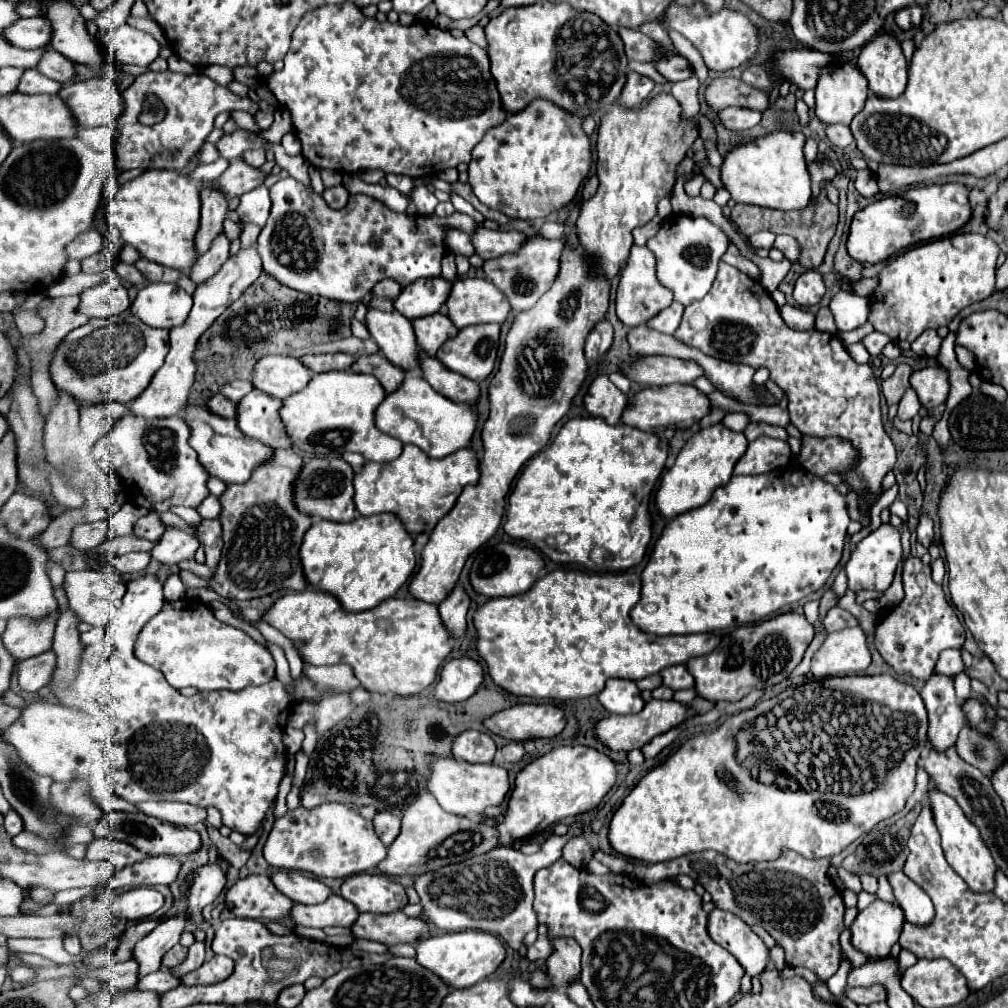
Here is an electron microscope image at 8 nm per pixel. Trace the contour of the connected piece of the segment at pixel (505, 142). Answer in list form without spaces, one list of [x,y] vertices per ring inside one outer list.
[[[536,98],[524,110],[508,114],[508,118],[500,126],[494,126],[484,134],[480,144],[476,144],[476,148],[472,150],[468,174],[472,192],[478,196],[482,204],[490,206],[492,210],[500,210],[510,218],[532,220],[546,218],[548,214],[558,212],[560,208],[570,204],[578,194],[580,186],[584,184],[584,180],[588,178],[590,168],[592,168],[590,138],[582,130],[580,120],[544,98]]]

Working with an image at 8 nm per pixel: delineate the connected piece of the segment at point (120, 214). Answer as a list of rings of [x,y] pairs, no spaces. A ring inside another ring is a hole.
[[[146,170],[126,182],[106,207],[108,227],[120,232],[120,238],[134,246],[140,256],[166,268],[190,272],[198,260],[194,238],[200,228],[200,188],[188,176],[170,170]]]

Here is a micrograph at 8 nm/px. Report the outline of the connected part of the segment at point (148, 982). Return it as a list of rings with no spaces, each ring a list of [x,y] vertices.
[[[152,972],[144,978],[140,978],[138,988],[140,990],[150,990],[150,992],[164,992],[164,990],[172,990],[172,986],[176,986],[176,978],[172,978],[168,972]]]

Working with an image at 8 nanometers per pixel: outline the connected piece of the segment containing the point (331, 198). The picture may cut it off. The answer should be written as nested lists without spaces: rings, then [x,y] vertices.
[[[343,184],[326,188],[322,195],[327,204],[334,209],[340,209],[346,206],[350,198],[350,192],[344,188]]]

